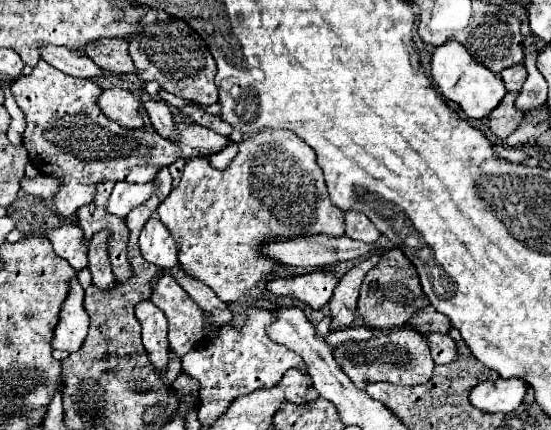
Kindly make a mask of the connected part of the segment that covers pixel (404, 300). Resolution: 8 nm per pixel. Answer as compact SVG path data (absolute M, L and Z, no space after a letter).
M397 247L385 251L379 263L365 275L365 281L361 285L359 315L363 317L363 321L375 329L391 329L395 325L399 327L425 305L429 305L429 301L421 291L417 271L413 269L411 261Z

